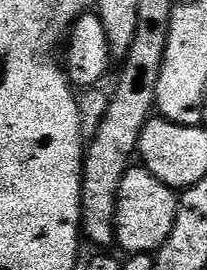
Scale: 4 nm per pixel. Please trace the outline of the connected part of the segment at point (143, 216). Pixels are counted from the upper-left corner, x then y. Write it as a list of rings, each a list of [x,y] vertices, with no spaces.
[[[132,166],[121,178],[121,186],[117,194],[117,206],[115,207],[115,244],[123,247],[127,254],[150,253],[154,254],[169,238],[173,230],[173,222],[177,218],[177,206],[179,198],[176,189],[165,186],[153,173],[142,166]]]

